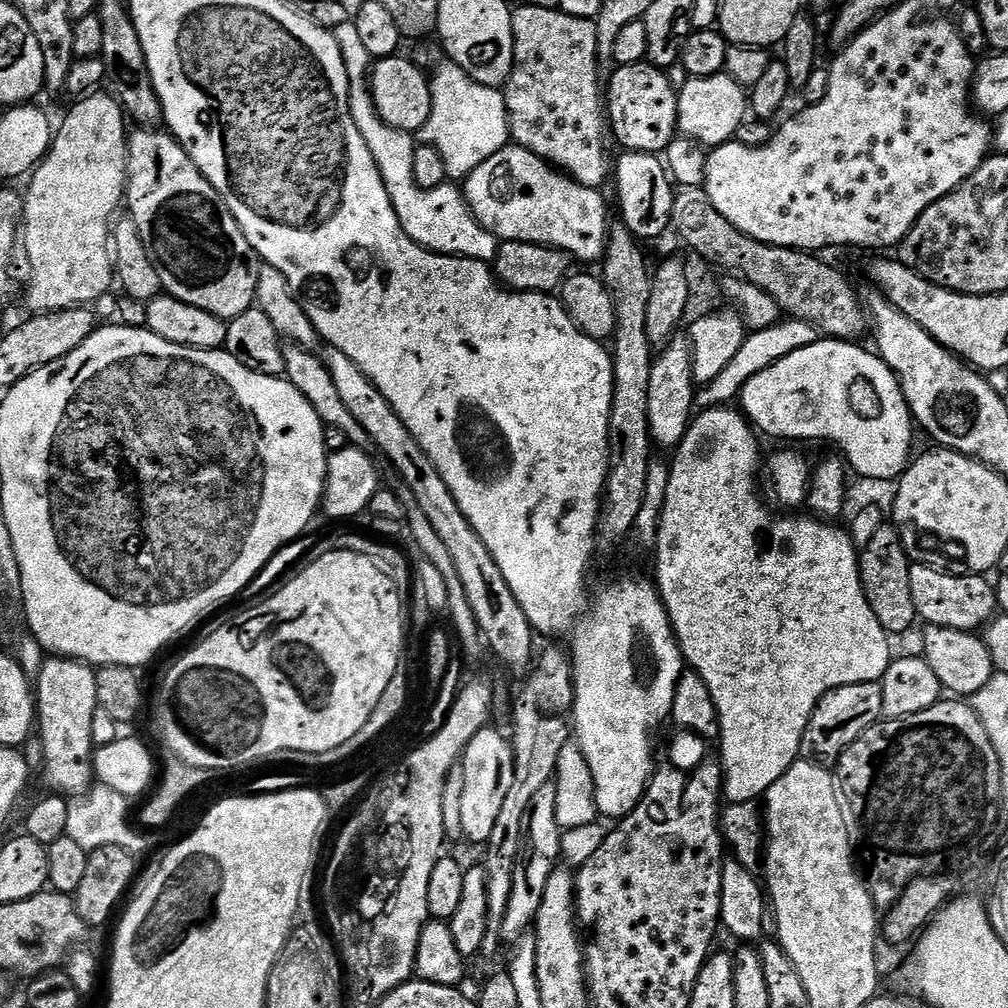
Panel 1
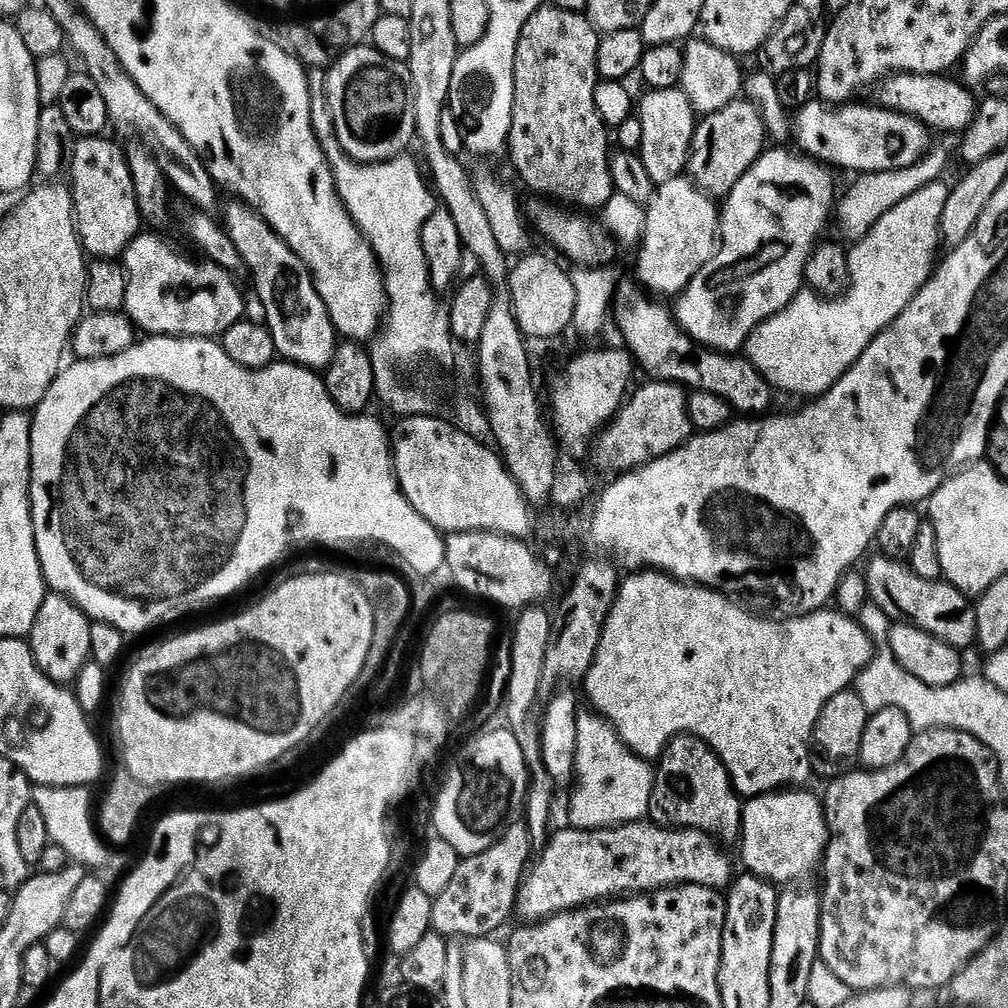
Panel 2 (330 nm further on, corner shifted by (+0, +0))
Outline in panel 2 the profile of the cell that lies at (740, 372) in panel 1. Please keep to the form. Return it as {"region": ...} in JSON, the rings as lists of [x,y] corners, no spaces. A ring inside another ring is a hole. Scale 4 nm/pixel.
{"region":[[[943,179],[930,182],[930,186],[922,186],[918,194],[910,194],[894,210],[882,214],[878,222],[857,244],[847,249],[848,253],[848,290],[842,296],[825,298],[811,290],[802,290],[788,303],[778,310],[766,322],[762,322],[750,334],[744,343],[743,355],[759,370],[761,376],[773,389],[793,392],[796,396],[815,398],[829,392],[840,381],[854,362],[870,346],[870,342],[892,323],[910,306],[910,302],[922,290],[922,286],[933,274],[937,263],[936,251],[942,248],[940,223],[942,210],[946,210],[946,198],[950,188]]]}

